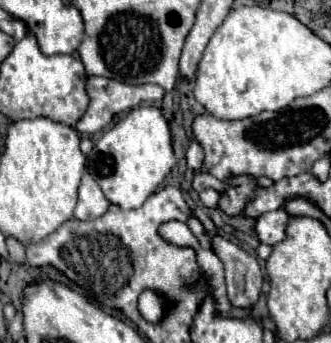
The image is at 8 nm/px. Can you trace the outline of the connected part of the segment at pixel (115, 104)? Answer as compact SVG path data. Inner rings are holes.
M89 76L87 94L91 98L91 104L85 116L77 122L77 130L81 134L99 132L113 120L115 114L127 112L143 100L145 102L163 100L165 90L157 84L131 86L131 84L123 84L119 80L111 80L103 76Z

